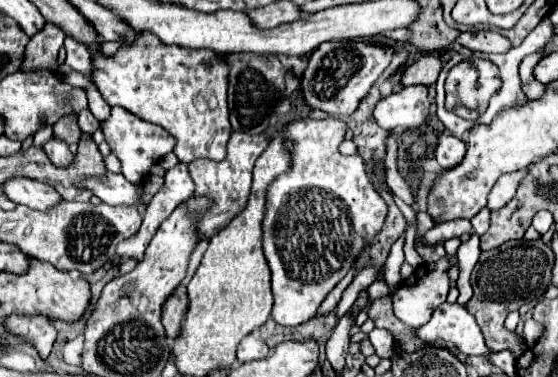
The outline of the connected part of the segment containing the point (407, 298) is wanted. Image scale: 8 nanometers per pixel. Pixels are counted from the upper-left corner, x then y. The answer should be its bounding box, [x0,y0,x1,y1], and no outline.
[392,254,458,328]

